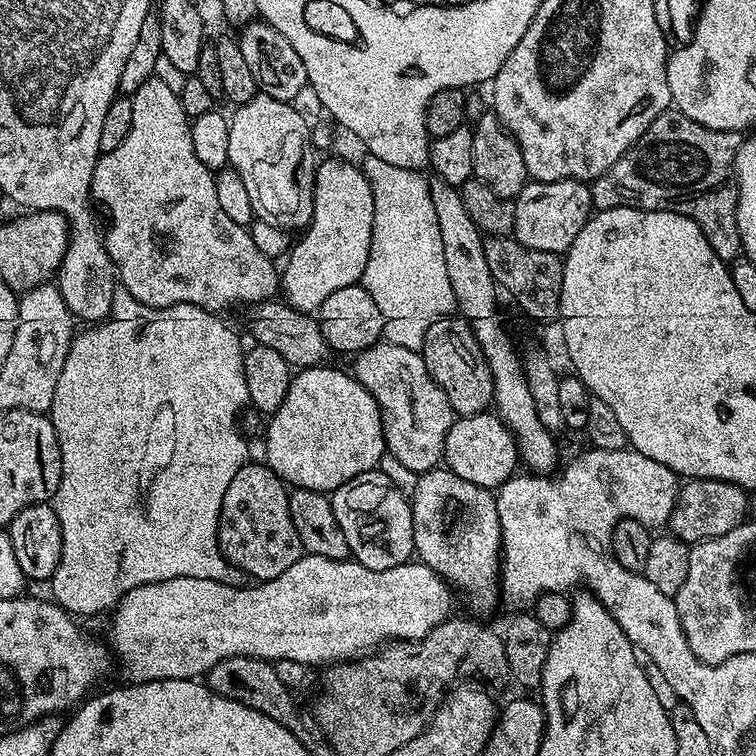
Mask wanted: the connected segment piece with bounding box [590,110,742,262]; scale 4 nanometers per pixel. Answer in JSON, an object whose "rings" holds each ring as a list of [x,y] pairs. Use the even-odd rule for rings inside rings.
{"rings":[[[679,110],[658,114],[638,142],[591,181],[592,207],[602,212],[615,208],[677,212],[698,222],[714,254],[731,262],[742,252],[736,217],[736,155],[741,139],[741,133],[707,128]]]}

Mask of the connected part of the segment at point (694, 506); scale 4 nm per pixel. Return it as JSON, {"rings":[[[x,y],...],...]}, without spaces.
{"rings":[[[685,479],[671,512],[669,531],[689,546],[718,538],[722,534],[730,534],[730,530],[749,519],[748,497],[749,493],[737,484],[721,480]]]}

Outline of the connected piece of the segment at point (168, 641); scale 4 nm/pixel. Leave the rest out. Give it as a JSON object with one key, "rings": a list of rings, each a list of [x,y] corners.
{"rings":[[[307,554],[300,557],[290,570],[278,574],[278,578],[257,583],[256,588],[235,588],[232,584],[224,584],[223,579],[211,580],[210,578],[170,578],[161,584],[143,584],[134,590],[130,590],[116,605],[112,616],[112,629],[109,630],[107,639],[110,641],[110,648],[113,653],[124,663],[124,672],[127,679],[134,684],[145,684],[155,680],[191,680],[203,677],[218,662],[222,662],[231,656],[257,656],[260,660],[275,662],[277,660],[289,660],[290,662],[302,662],[309,666],[331,666],[341,662],[351,661],[369,650],[379,649],[389,642],[397,640],[421,640],[426,634],[430,634],[444,620],[453,615],[452,595],[454,589],[447,580],[430,570],[430,566],[419,562],[399,564],[386,570],[367,568],[360,564],[359,559],[349,558],[347,560],[335,560],[334,558],[318,558]]]}

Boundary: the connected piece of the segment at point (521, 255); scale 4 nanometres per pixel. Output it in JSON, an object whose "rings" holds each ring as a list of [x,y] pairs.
{"rings":[[[489,236],[484,241],[486,250],[486,266],[490,266],[490,274],[496,279],[497,285],[512,295],[512,300],[532,320],[540,324],[559,321],[562,306],[562,278],[564,277],[564,262],[557,253],[546,250],[530,250],[522,246],[512,236]]]}

